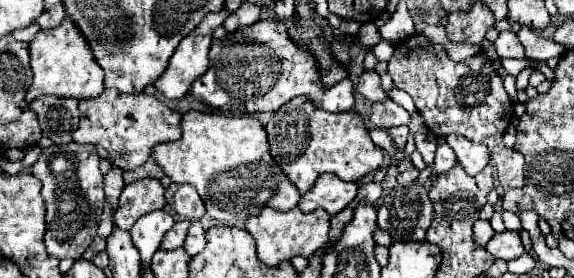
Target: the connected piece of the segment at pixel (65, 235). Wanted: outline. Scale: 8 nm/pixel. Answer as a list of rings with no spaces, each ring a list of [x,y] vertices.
[[[51,145],[41,151],[31,173],[41,179],[41,195],[47,207],[45,247],[57,259],[79,259],[97,235],[99,219],[105,207],[103,173],[99,171],[99,155],[91,145]]]

